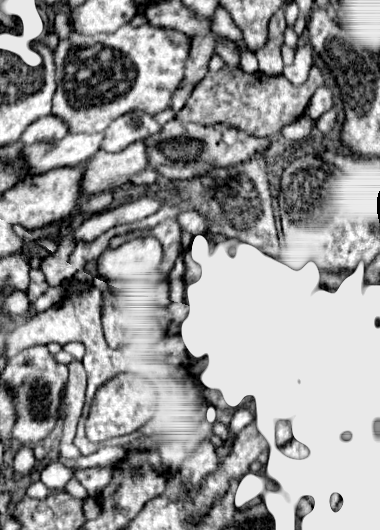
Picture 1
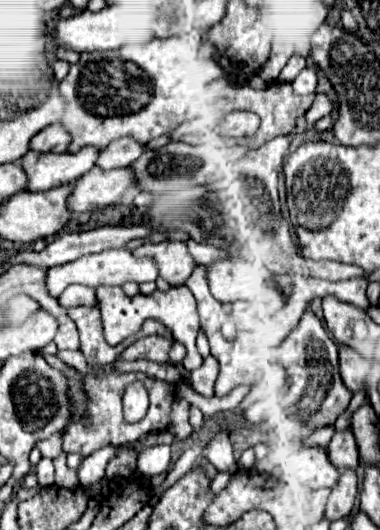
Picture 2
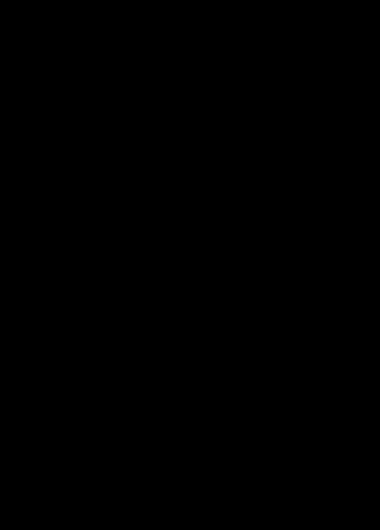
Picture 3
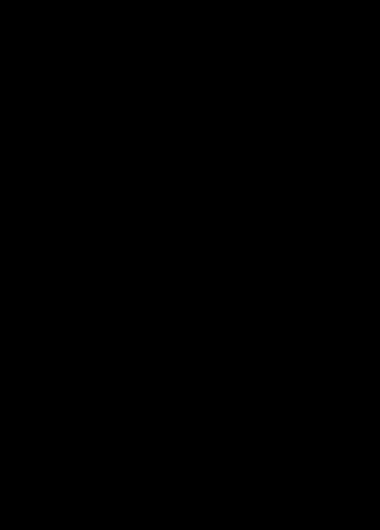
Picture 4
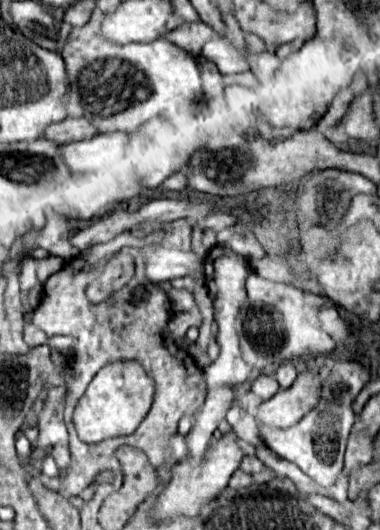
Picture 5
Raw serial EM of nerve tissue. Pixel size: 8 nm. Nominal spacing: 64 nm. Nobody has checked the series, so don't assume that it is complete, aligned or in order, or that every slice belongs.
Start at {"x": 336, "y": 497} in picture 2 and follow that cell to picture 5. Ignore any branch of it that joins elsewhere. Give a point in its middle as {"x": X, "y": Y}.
{"x": 360, "y": 446}

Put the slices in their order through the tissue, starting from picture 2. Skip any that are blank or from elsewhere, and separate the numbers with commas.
2, 1, 5

